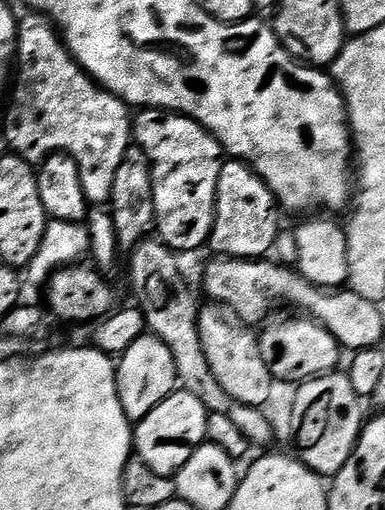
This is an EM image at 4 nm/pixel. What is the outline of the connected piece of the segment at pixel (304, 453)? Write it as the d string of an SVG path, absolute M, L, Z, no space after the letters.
M332 373L319 375L315 379L309 379L306 383L298 384L295 395L295 404L291 407L291 423L295 426L295 443L299 446L297 458L320 477L333 477L349 461L349 453L357 445L359 435L363 431L365 414L361 404L361 396L353 389L350 374Z

